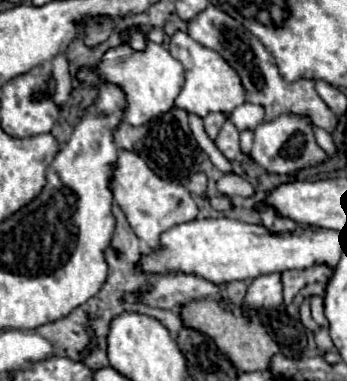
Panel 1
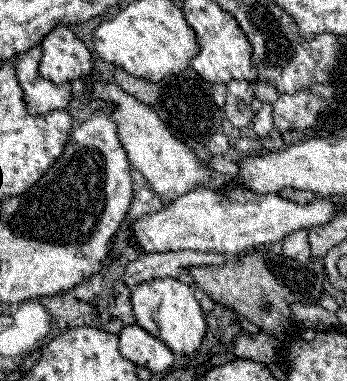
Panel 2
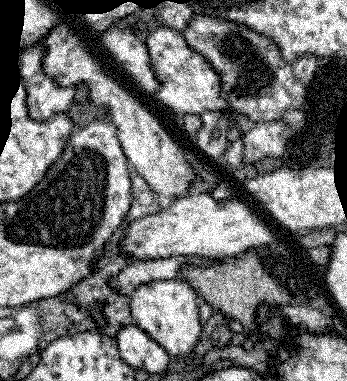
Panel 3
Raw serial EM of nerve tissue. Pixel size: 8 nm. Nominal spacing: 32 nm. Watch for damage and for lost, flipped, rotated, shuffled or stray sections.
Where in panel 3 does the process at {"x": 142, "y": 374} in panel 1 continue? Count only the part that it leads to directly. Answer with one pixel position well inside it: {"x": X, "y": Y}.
{"x": 168, "y": 312}

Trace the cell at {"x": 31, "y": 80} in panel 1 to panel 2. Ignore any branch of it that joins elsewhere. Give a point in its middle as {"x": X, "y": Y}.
{"x": 41, "y": 97}

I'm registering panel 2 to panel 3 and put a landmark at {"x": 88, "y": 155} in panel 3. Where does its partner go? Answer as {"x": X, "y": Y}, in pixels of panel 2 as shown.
{"x": 88, "y": 151}

